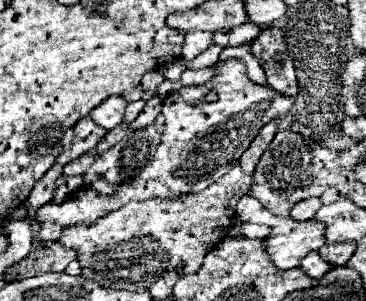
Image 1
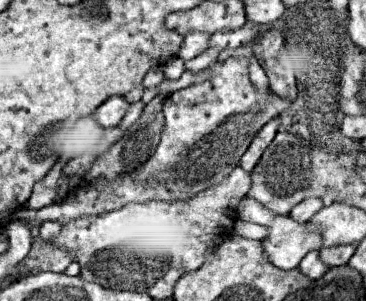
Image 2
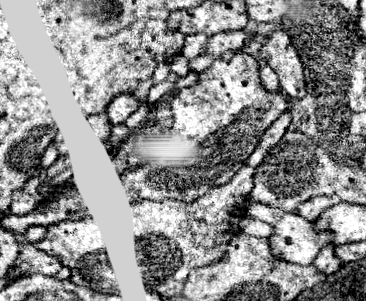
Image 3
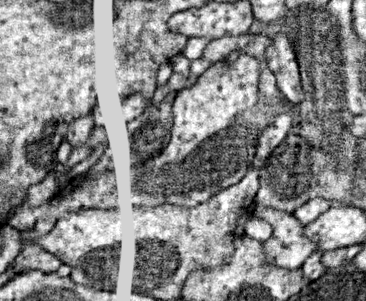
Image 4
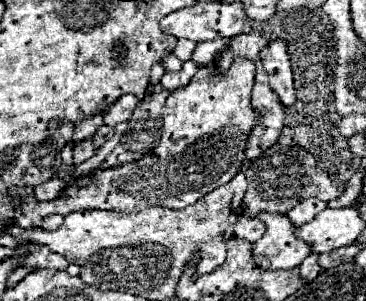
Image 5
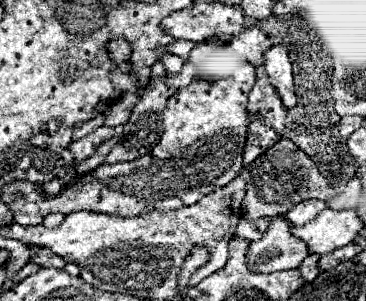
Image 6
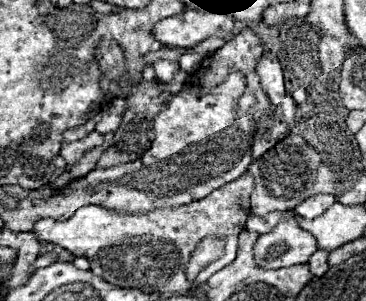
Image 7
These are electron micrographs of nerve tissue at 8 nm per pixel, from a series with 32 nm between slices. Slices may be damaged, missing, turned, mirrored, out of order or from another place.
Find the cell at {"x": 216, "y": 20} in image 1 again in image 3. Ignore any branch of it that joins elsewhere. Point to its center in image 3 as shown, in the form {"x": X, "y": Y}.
{"x": 211, "y": 18}

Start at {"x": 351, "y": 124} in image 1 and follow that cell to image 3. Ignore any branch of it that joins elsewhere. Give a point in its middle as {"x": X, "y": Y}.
{"x": 365, "y": 124}

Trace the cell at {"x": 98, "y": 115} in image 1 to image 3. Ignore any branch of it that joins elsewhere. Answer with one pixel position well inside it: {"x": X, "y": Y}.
{"x": 124, "y": 105}

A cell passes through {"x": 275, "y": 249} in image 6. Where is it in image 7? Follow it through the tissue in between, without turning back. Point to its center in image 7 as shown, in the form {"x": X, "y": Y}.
{"x": 287, "y": 246}

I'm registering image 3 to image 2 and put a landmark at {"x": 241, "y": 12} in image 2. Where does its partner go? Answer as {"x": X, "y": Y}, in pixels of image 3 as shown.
{"x": 244, "y": 11}

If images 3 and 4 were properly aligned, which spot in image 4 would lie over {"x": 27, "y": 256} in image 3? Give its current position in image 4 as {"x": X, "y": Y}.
{"x": 28, "y": 253}

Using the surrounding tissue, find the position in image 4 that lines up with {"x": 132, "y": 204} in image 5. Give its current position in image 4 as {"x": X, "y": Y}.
{"x": 138, "y": 204}

